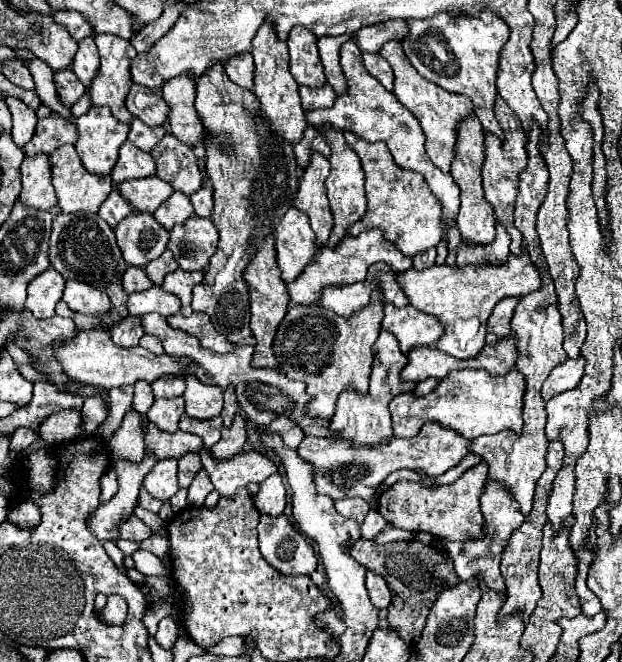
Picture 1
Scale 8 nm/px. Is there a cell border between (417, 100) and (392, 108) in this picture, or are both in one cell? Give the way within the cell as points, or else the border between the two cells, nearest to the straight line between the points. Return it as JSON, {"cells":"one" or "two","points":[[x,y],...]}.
{"cells":"two","points":[[392,91],[397,100],[413,113],[416,121],[421,125],[425,137],[425,150],[433,164],[439,170],[450,173]]}

